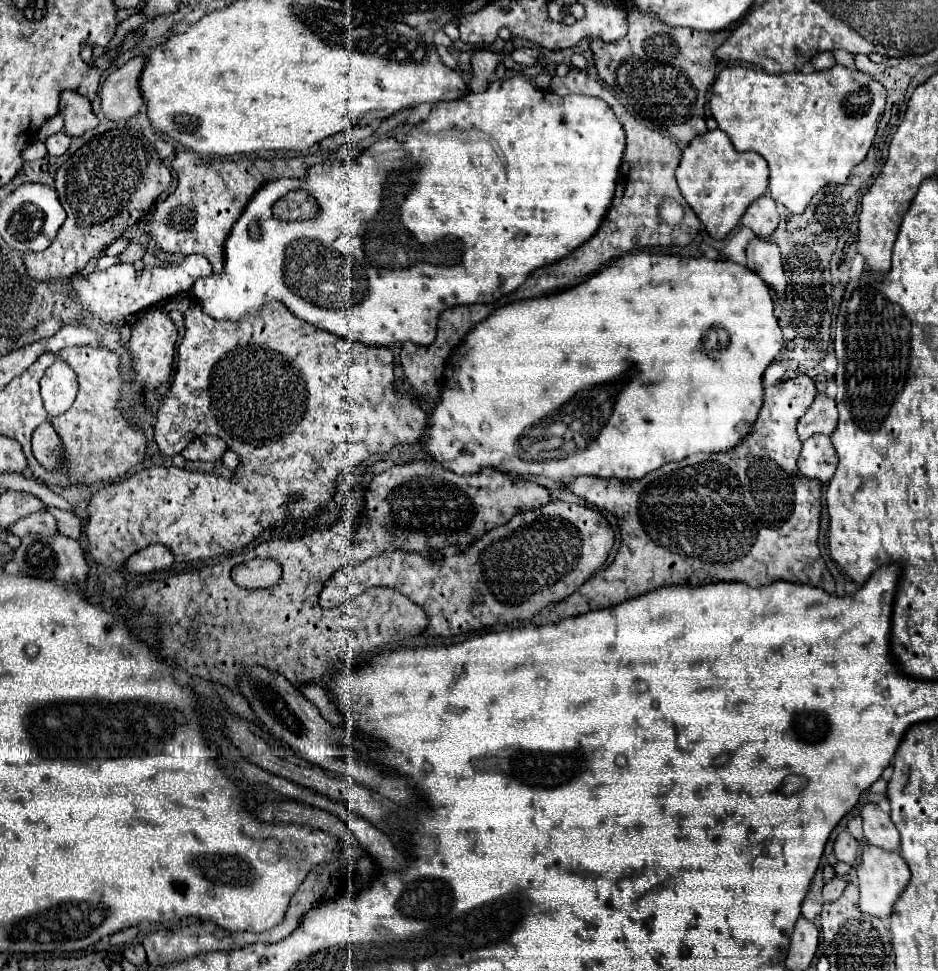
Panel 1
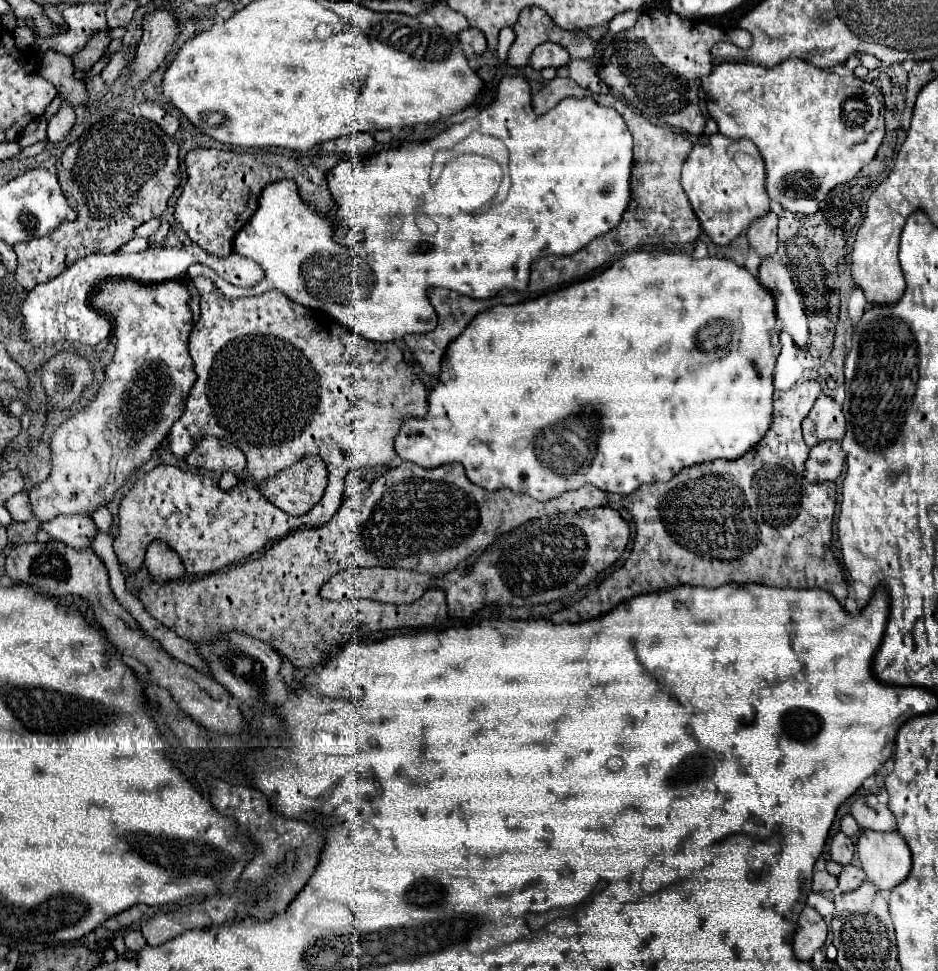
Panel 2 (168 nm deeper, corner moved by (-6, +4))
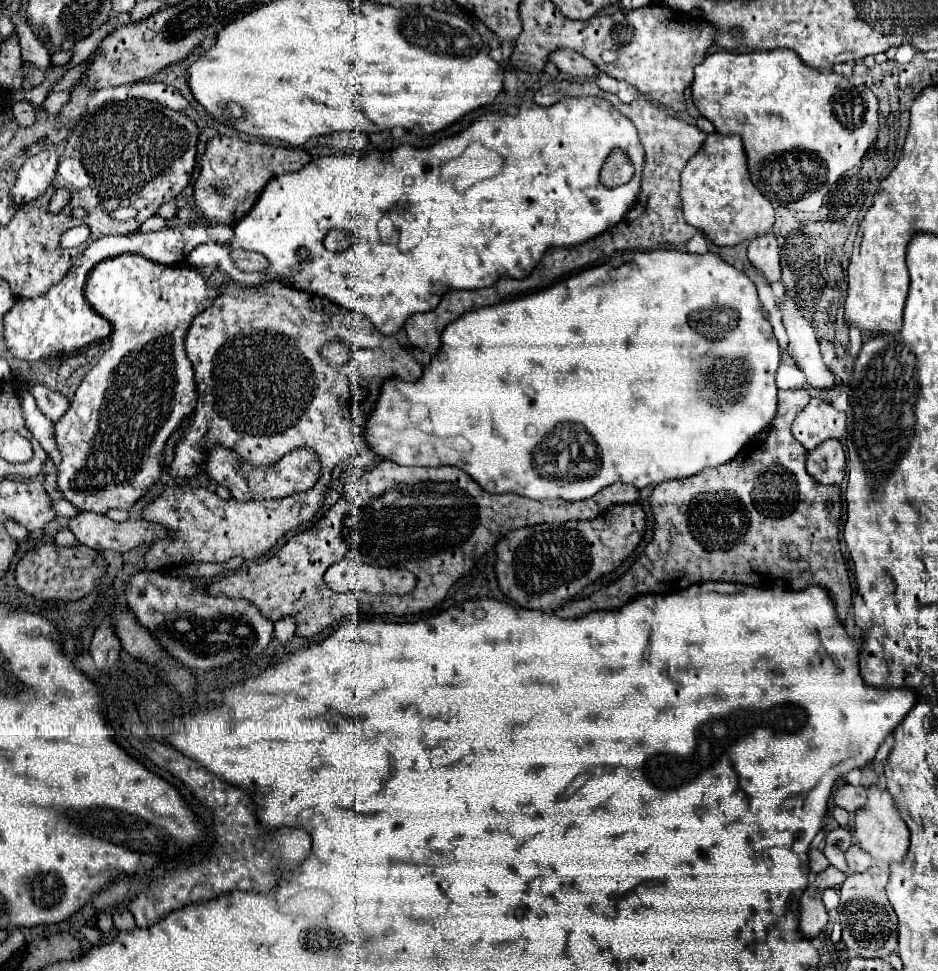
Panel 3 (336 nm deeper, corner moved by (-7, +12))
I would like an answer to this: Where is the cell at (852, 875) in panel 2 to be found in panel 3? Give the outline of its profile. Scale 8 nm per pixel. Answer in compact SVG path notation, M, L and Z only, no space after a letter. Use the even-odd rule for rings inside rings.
M853 844L847 850L847 862L849 862L851 872L863 872L873 864L873 858L859 844Z

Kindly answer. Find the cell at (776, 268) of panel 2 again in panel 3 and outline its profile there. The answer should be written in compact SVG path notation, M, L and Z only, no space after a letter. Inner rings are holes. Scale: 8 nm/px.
M785 294L783 298L783 322L789 336L787 352L795 360L795 364L805 372L807 384L815 390L831 390L835 386L833 372L823 364L819 342L815 338L813 328L801 316L793 298Z

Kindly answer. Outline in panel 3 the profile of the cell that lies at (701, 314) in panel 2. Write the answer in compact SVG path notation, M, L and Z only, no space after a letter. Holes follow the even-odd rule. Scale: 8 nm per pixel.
M663 248L653 252L635 252L631 254L631 260L621 266L613 267L606 262L603 266L569 276L545 290L537 290L523 298L515 298L495 306L477 308L451 322L441 334L441 350L433 356L431 364L423 370L423 376L417 382L403 382L399 378L383 382L381 394L369 420L365 422L361 438L371 452L399 466L457 466L465 470L475 482L479 482L483 490L493 494L515 492L535 500L559 498L565 502L577 502L595 496L601 488L607 488L615 482L645 488L649 484L687 478L699 474L705 468L731 462L737 452L773 420L777 412L775 372L779 366L779 358L779 344L757 298L757 288L741 270L729 266L717 254L699 256ZM717 358L739 358L745 362L745 380L741 384L743 394L733 404L723 404L717 398L719 394L723 394L723 390L715 388L715 380L709 374L709 368Z

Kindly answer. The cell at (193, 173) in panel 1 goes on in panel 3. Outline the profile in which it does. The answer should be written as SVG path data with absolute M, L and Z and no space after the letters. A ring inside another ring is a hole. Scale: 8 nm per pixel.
M215 136L209 140L201 176L195 184L195 202L201 206L209 224L231 224L235 226L257 202L265 184L281 174L301 170L309 164L309 154L299 148L283 148L273 144L251 144L241 138Z

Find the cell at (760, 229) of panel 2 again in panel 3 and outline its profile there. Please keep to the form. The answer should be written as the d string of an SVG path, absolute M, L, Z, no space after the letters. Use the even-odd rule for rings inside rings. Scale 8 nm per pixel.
M767 232L765 236L757 236L749 244L749 262L765 274L765 278L773 284L781 280L781 268L779 268L779 246L773 232Z

